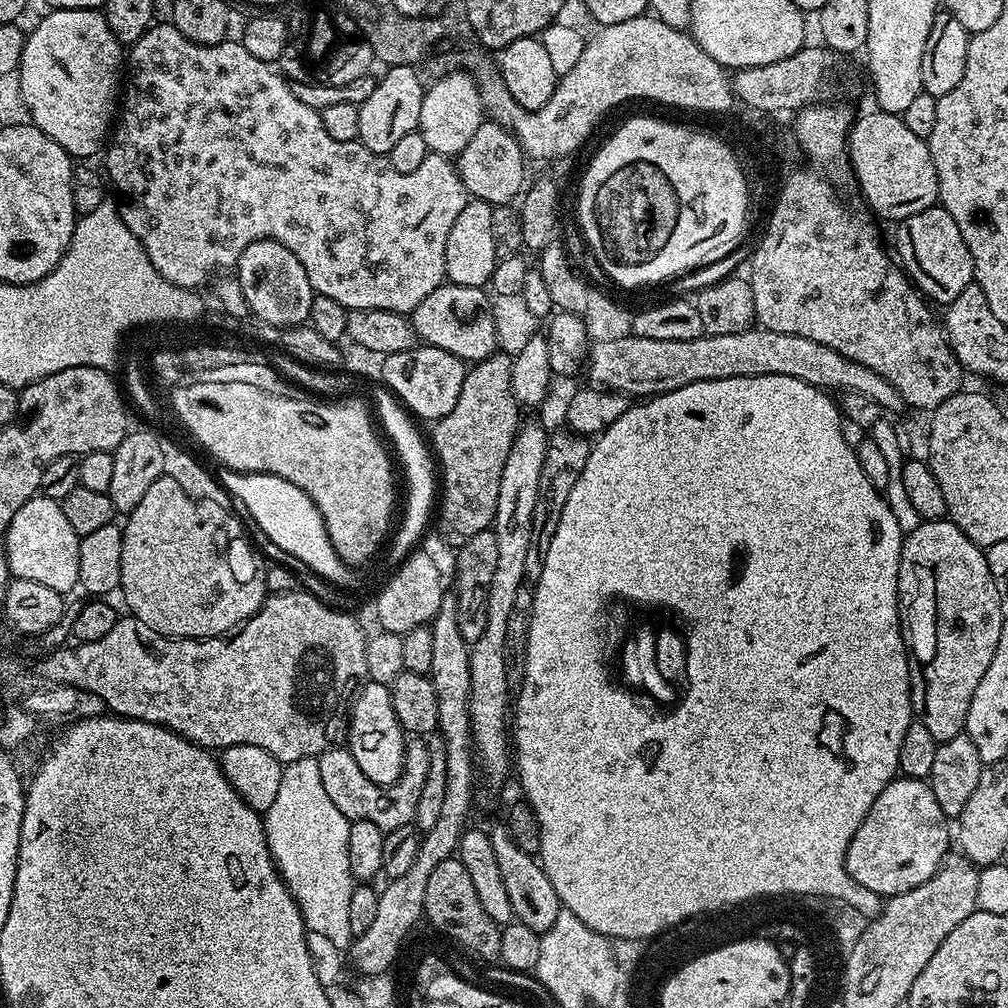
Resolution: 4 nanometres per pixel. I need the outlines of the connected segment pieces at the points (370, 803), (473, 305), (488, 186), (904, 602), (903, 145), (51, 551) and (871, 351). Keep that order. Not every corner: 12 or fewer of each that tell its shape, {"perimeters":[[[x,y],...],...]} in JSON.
{"perimeters":[[[423,739],[404,746],[393,784],[370,782],[347,747],[316,757],[322,786],[347,820],[385,834],[416,819],[430,774]],[[439,284],[410,313],[424,344],[465,362],[497,351],[484,288]],[[483,122],[454,163],[469,197],[511,205],[525,191],[526,153]],[[921,520],[898,566],[912,710],[963,733],[1006,619],[984,549]],[[899,115],[852,121],[864,200],[899,222],[939,201],[928,141]],[[39,494],[2,540],[15,579],[68,594],[80,537],[61,501]],[[778,192],[755,323],[931,410],[962,369],[911,280],[834,201]]]}

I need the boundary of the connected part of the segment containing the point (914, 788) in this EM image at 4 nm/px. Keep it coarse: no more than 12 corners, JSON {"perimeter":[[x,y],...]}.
{"perimeter":[[923,780],[874,798],[844,865],[887,898],[926,882],[950,851]]}

